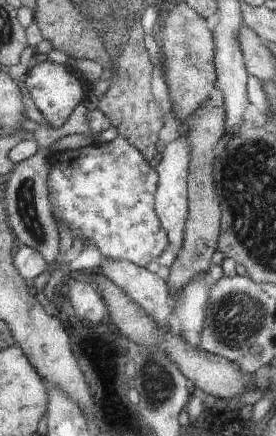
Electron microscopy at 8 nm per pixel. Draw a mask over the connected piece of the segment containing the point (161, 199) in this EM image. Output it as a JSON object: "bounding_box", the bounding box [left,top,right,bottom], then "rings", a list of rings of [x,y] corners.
{"bounding_box":[155,136,190,246],"rings":[[[180,136],[174,142],[163,143],[156,170],[158,185],[155,193],[155,212],[166,232],[169,243],[183,246],[185,223],[188,217],[187,183],[188,166],[190,166],[190,142],[187,136]]]}

